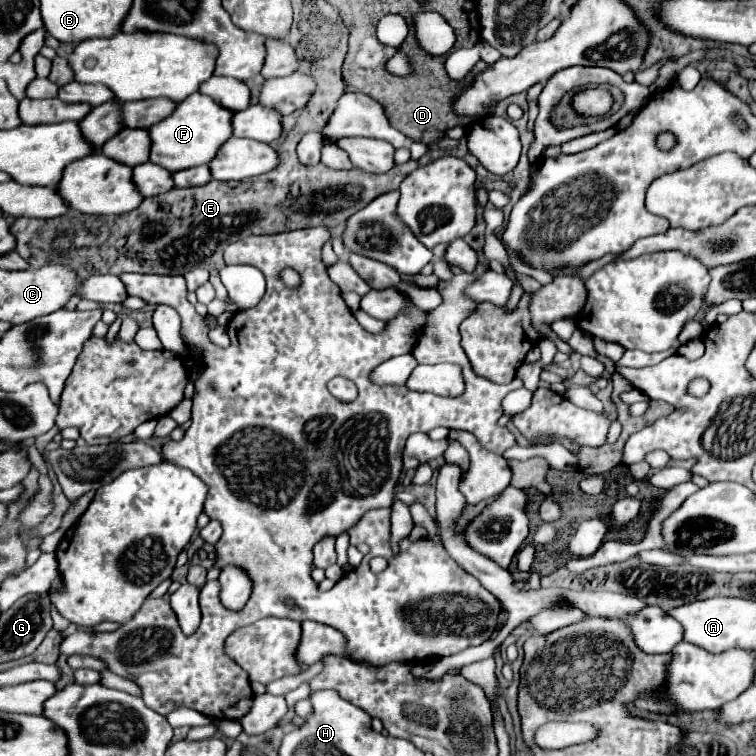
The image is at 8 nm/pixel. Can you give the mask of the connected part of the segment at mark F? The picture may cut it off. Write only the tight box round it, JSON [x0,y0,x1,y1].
[148,93,232,171]

